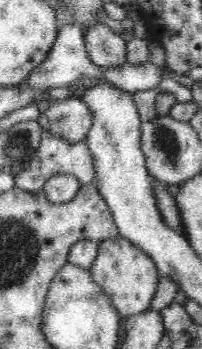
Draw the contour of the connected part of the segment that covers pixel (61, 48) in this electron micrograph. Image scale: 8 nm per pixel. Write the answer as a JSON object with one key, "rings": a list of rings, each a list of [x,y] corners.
{"rings":[[[80,22],[64,25],[57,34],[55,43],[49,51],[49,55],[37,66],[35,70],[29,73],[21,83],[18,83],[19,89],[38,89],[46,91],[54,87],[66,87],[70,84],[76,84],[79,79],[85,77],[104,77],[104,68],[95,65],[87,53],[84,37],[86,34],[86,25]]]}

